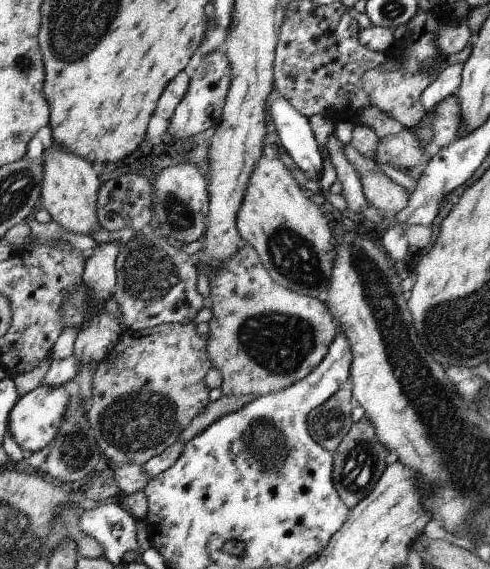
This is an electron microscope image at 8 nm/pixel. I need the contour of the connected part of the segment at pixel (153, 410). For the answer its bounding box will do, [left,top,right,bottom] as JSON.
[88,321,212,465]

